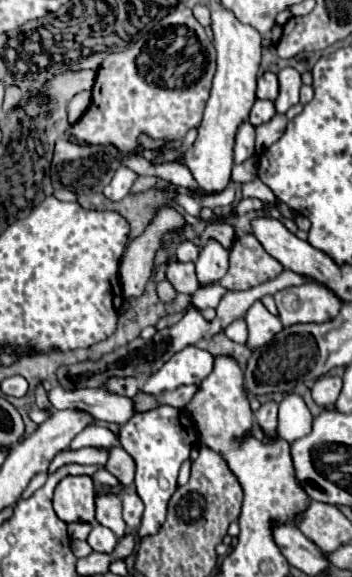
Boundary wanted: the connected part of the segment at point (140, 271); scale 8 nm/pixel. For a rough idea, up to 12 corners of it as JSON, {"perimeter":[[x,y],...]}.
{"perimeter":[[161,208],[145,234],[127,246],[119,264],[125,298],[143,294],[161,236],[183,224]]}

